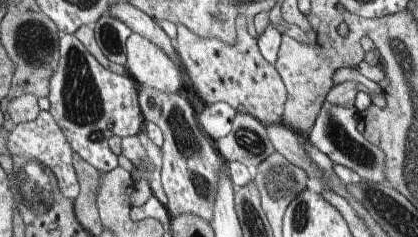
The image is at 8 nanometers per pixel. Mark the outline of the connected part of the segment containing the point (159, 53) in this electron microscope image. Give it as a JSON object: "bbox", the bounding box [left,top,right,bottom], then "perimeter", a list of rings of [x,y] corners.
{"bbox":[125,32,182,95],"perimeter":[[[132,32],[125,43],[125,50],[127,75],[138,87],[149,87],[171,95],[182,91],[179,66],[161,48]]]}

